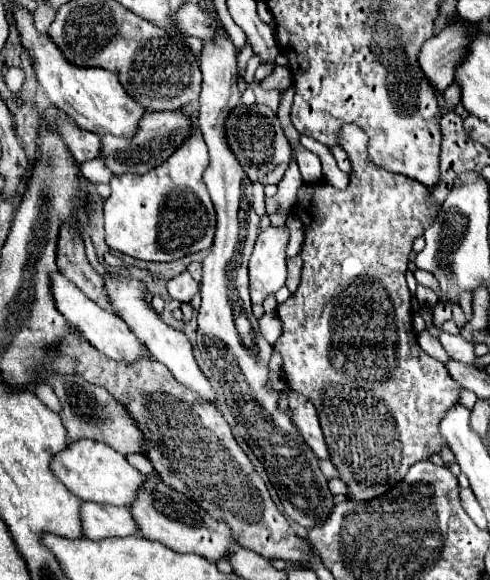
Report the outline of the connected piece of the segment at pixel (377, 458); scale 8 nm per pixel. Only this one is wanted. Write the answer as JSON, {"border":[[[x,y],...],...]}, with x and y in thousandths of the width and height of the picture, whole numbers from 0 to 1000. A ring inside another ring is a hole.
{"border":[[[700,216],[692,226],[688,243],[696,247],[696,253],[704,257],[704,264],[712,267],[716,278],[716,298],[712,298],[712,319],[708,326],[692,329],[684,322],[676,322],[663,312],[647,312],[647,316],[631,316],[618,319],[614,329],[606,333],[606,353],[598,353],[598,367],[614,378],[618,384],[618,422],[614,422],[614,443],[618,443],[618,467],[614,467],[614,491],[606,498],[602,509],[594,509],[578,526],[565,529],[565,543],[578,557],[578,574],[565,584],[565,591],[557,595],[573,616],[578,616],[578,640],[582,640],[582,657],[614,681],[622,681],[651,712],[655,722],[655,740],[663,747],[663,760],[676,781],[676,795],[680,802],[692,809],[692,822],[712,836],[712,860],[716,864],[753,864],[769,853],[782,853],[786,847],[794,847],[794,840],[802,840],[810,829],[818,829],[827,822],[827,816],[835,812],[835,805],[851,795],[867,795],[880,784],[900,781],[904,771],[912,771],[908,753],[896,743],[896,729],[908,719],[908,712],[937,698],[941,688],[941,674],[945,667],[924,657],[924,650],[916,647],[908,626],[876,616],[851,591],[851,581],[843,574],[843,533],[839,533],[839,505],[831,498],[831,484],[827,484],[827,471],[831,471],[831,450],[835,450],[835,436],[839,436],[839,422],[847,416],[847,409],[863,405],[867,395],[876,388],[884,388],[892,367],[896,367],[896,350],[888,350],[888,343],[880,340],[880,329],[847,312],[835,309],[827,302],[814,298],[798,298],[786,295],[778,288],[769,288],[753,267],[749,257],[737,253],[729,257],[720,250],[720,216]]]}

